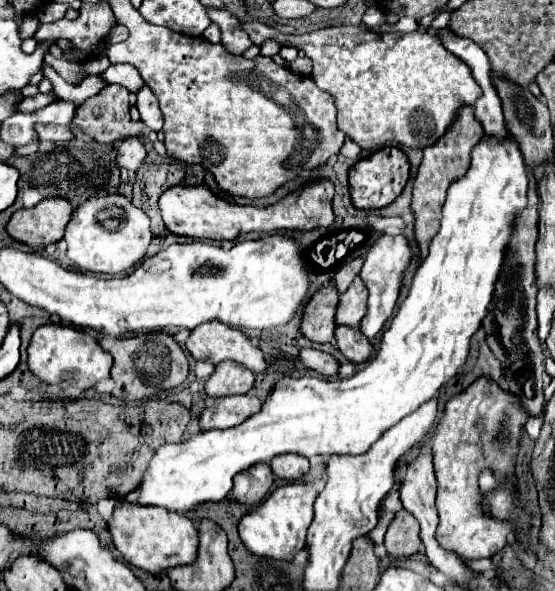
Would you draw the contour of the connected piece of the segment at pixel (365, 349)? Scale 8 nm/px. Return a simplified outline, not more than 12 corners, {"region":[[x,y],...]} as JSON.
{"region":[[337,327],[337,349],[353,363],[371,357],[371,341],[353,327]]}

